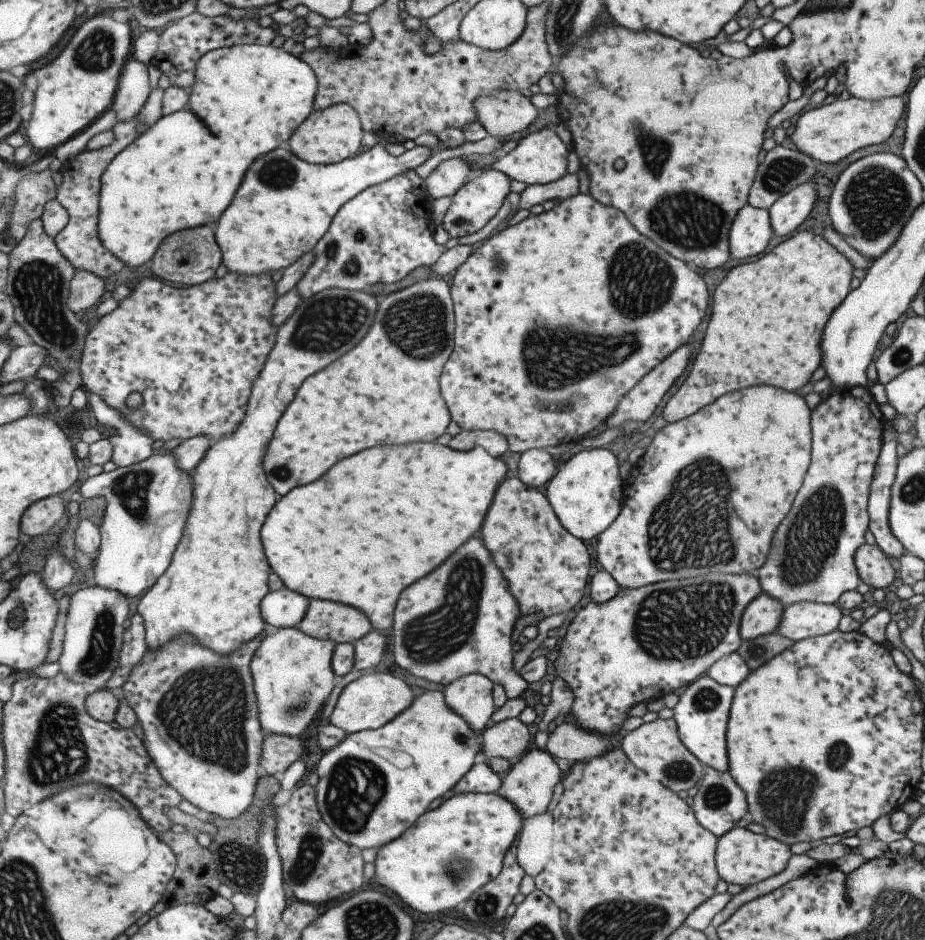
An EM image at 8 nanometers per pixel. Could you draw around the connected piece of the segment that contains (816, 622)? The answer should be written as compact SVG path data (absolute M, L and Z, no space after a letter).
M799 601L784 606L775 632L794 642L837 629L841 612L830 604Z

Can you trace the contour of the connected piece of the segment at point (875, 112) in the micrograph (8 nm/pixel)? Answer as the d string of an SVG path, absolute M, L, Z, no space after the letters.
M900 96L885 97L879 100L866 101L855 97L847 100L838 99L830 104L800 112L795 130L789 138L788 145L810 156L813 160L833 164L845 158L854 150L863 146L879 144L891 137L897 126L905 100Z

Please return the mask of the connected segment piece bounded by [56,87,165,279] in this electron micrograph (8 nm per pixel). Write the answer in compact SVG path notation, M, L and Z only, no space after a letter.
M161 88L153 89L150 92L147 104L140 114L133 120L127 122L117 122L112 131L115 140L108 147L96 149L94 151L83 150L76 157L65 161L61 166L62 183L58 186L58 201L63 204L70 214L69 224L63 232L56 236L58 247L73 264L77 272L87 271L103 278L111 278L121 272L125 262L116 254L113 254L103 243L99 236L100 205L102 194L102 176L107 167L114 161L114 158L122 153L135 139L141 135L137 132L137 124L143 121L148 128L157 124L162 113L165 90Z

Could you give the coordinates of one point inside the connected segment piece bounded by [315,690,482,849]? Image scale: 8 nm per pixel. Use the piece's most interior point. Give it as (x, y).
(373, 786)

